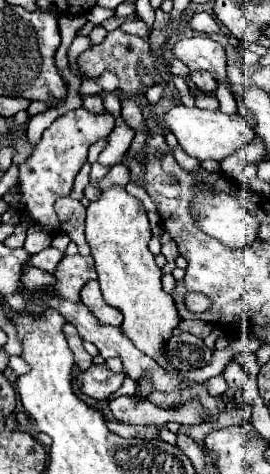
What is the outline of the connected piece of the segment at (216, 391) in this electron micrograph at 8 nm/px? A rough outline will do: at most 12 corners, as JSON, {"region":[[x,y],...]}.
{"region":[[224,376],[210,378],[206,390],[219,397],[228,390]]}

